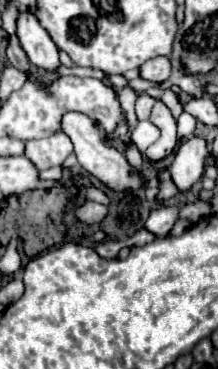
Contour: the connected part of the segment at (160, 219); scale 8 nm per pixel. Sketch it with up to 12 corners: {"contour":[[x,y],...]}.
{"contour":[[180,206],[150,212],[146,230],[166,238],[178,220]]}

